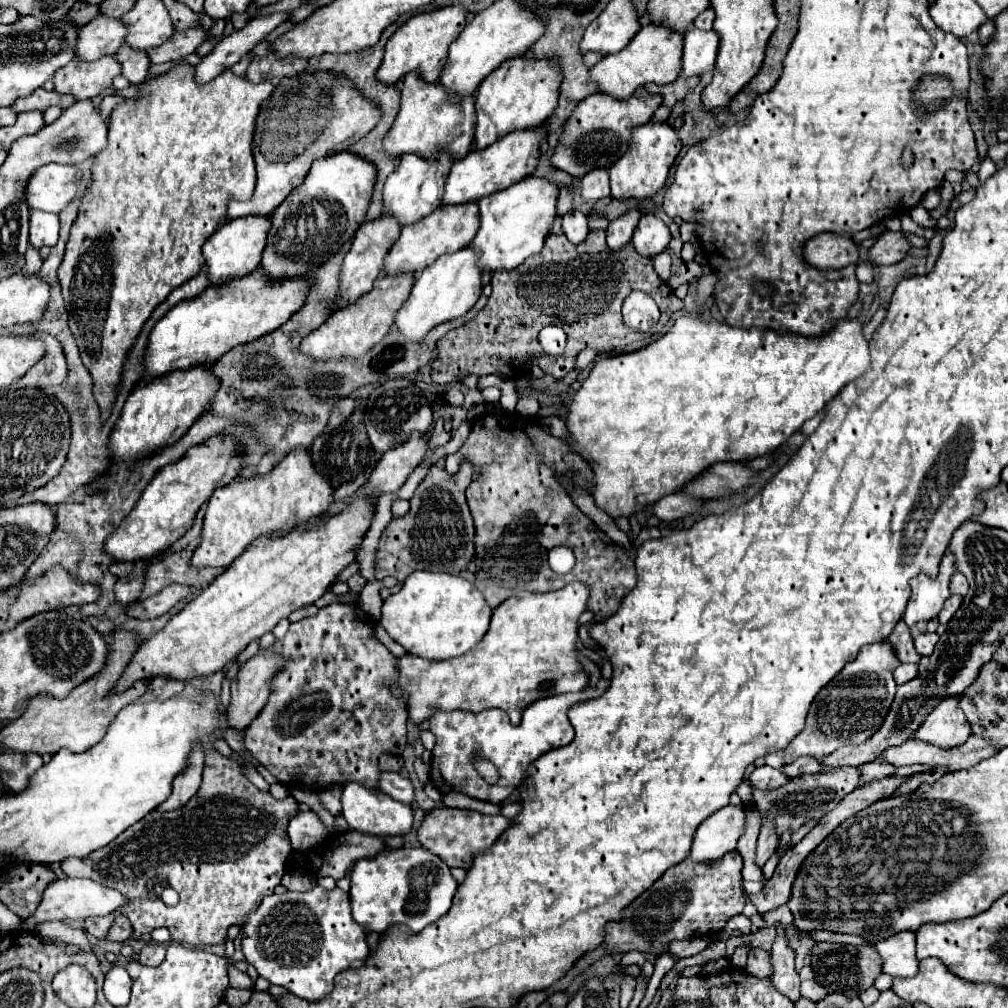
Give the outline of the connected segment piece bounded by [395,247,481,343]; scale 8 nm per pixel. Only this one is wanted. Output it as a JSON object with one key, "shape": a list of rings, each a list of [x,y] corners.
{"shape":[[[465,247],[453,255],[443,255],[441,259],[437,259],[437,263],[425,267],[425,271],[415,275],[409,299],[395,315],[395,327],[401,335],[405,335],[405,339],[419,343],[433,327],[465,315],[475,305],[479,295],[481,295],[481,269],[477,269],[475,251]]]}

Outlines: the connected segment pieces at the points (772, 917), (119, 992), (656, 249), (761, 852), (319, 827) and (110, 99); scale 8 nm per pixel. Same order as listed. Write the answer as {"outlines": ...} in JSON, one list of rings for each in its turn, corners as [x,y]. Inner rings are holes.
{"outlines":[[[[783,903],[781,907],[773,909],[771,913],[765,915],[765,919],[769,919],[769,927],[775,925],[775,923],[781,923],[781,925],[789,925],[793,921],[793,913],[789,911],[789,903]]],[[[115,965],[107,975],[105,975],[105,997],[111,1005],[125,1005],[129,1003],[129,995],[131,995],[131,979],[129,973],[125,971],[125,967]]],[[[643,215],[639,219],[639,225],[633,233],[633,247],[639,255],[653,257],[657,253],[663,253],[671,241],[669,227],[657,217],[657,215]]],[[[765,823],[761,827],[761,835],[757,841],[757,851],[755,851],[755,865],[757,867],[763,867],[767,863],[767,859],[775,853],[777,843],[779,843],[779,839],[777,839],[771,823]]],[[[299,811],[291,821],[289,821],[289,839],[295,851],[311,851],[315,849],[327,835],[323,823],[319,821],[319,817],[311,811]]],[[[119,93],[103,97],[103,101],[101,101],[101,111],[103,111],[103,115],[105,115],[105,117],[109,117],[109,113],[113,111],[113,107],[115,107],[115,105],[119,105],[119,103],[123,103],[123,97],[121,97]]]]}

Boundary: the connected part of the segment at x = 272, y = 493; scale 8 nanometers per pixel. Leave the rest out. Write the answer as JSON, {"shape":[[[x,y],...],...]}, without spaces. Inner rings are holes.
{"shape":[[[305,449],[291,451],[267,475],[247,481],[233,481],[219,487],[207,505],[199,545],[191,557],[191,567],[227,567],[231,565],[253,541],[263,535],[283,533],[305,525],[321,515],[333,503],[331,485],[315,473],[313,463]]]}

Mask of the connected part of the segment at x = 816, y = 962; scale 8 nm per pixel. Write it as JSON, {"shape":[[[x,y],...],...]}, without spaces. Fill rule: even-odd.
{"shape":[[[815,943],[811,949],[811,969],[815,973],[815,981],[821,983],[827,991],[857,997],[861,991],[873,985],[875,977],[881,973],[881,961],[871,943],[859,947],[839,943]]]}

